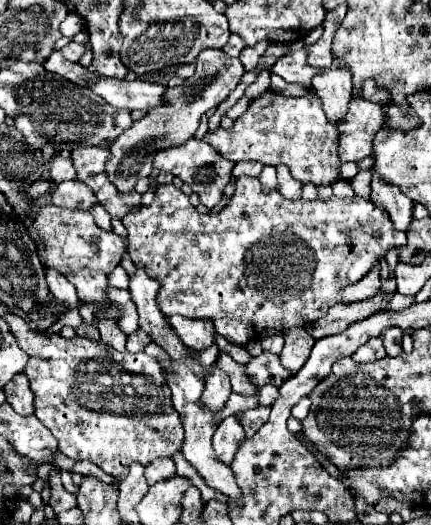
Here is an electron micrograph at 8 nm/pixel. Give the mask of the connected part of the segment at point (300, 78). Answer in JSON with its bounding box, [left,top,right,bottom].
[272,47,322,89]

